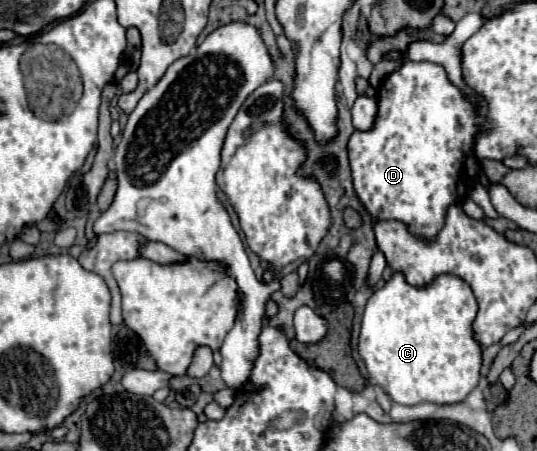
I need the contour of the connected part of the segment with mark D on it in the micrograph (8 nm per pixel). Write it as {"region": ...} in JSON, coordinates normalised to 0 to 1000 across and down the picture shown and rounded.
{"region":[[[756,137],[737,160],[719,169],[708,182],[708,195],[704,195],[704,253],[700,253],[700,266],[696,266],[693,284],[685,284],[685,293],[659,288],[652,310],[648,310],[648,355],[652,355],[652,377],[655,377],[659,426],[663,426],[667,443],[674,448],[674,457],[682,461],[682,470],[700,488],[745,488],[749,497],[760,497],[760,510],[771,523],[782,523],[782,532],[812,532],[812,514],[819,514],[819,506],[827,506],[827,479],[834,470],[834,457],[860,452],[872,439],[883,408],[890,404],[894,359],[883,346],[883,319],[886,319],[886,302],[898,293],[905,266],[909,266],[905,222],[886,204],[883,208],[864,208],[853,191],[845,191],[838,182],[827,146],[819,146],[819,142],[808,142],[808,137]]]}

